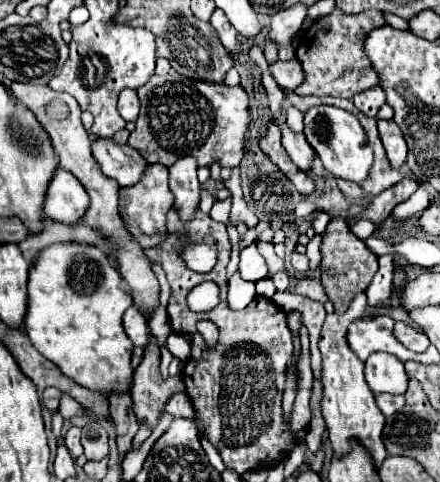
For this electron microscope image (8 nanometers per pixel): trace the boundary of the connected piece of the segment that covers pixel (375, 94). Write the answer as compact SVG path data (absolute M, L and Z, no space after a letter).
M381 87L377 89L367 89L365 93L359 93L357 97L353 97L353 105L363 111L367 117L377 117L379 107L385 103L385 93Z

